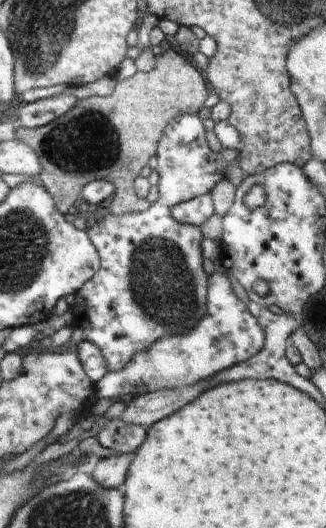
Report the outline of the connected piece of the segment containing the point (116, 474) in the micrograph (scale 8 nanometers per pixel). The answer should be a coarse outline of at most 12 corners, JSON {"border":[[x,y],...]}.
{"border":[[127,454],[97,459],[92,475],[121,488],[132,461]]}

